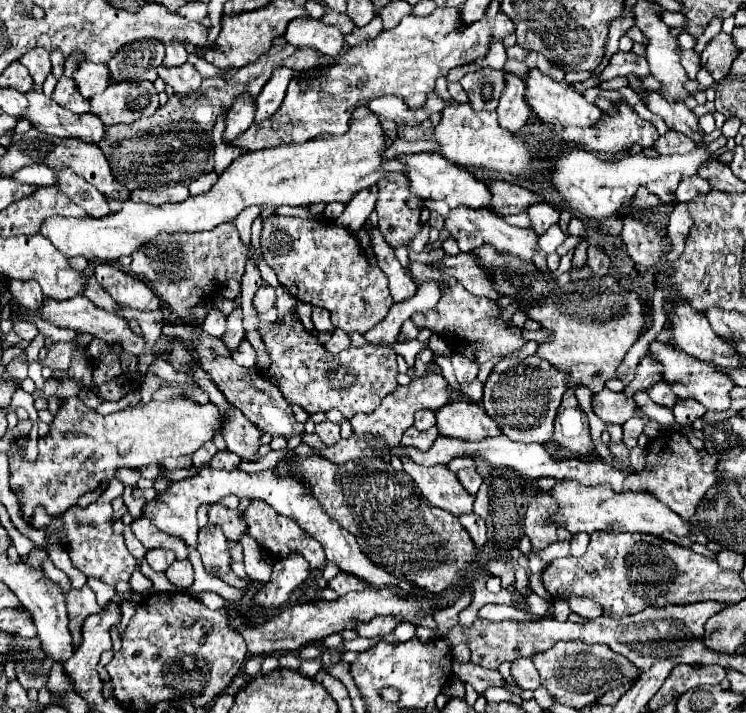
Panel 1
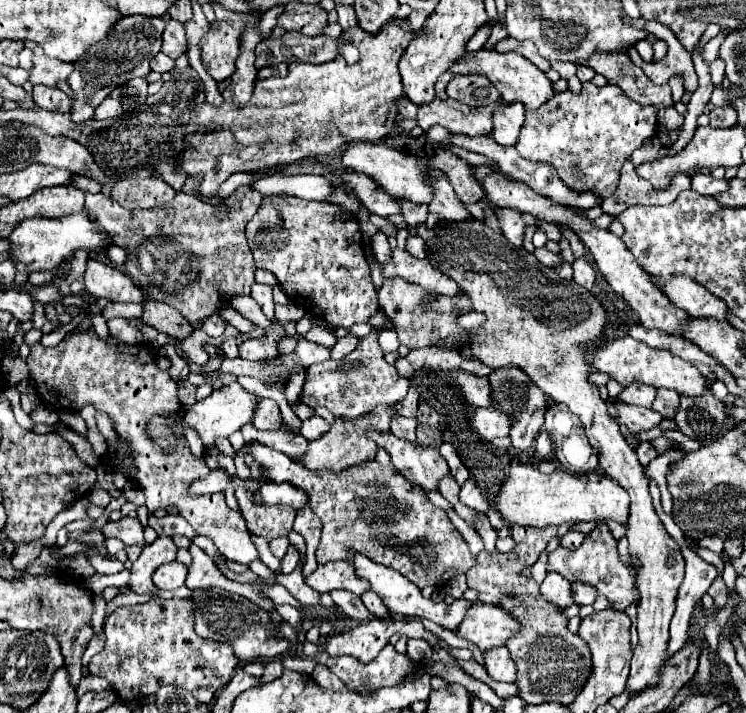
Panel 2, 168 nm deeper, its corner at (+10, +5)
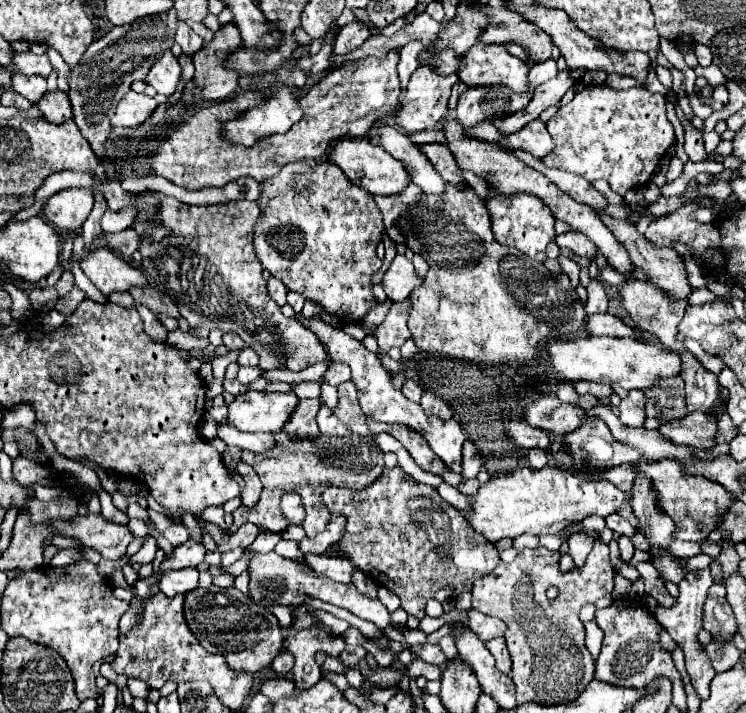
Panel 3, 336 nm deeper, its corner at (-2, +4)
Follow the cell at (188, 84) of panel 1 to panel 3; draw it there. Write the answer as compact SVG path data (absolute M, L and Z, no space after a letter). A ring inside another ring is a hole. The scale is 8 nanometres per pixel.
M164 51L162 57L152 65L146 83L152 85L158 93L172 93L176 89L180 73L182 67L178 63L178 57L172 51Z

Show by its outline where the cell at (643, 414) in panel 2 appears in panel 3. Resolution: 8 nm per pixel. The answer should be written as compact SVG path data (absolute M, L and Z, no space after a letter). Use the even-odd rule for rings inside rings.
M690 413L682 419L662 423L658 427L658 433L662 433L664 437L678 445L710 449L714 445L716 435L716 415L708 417L704 413Z

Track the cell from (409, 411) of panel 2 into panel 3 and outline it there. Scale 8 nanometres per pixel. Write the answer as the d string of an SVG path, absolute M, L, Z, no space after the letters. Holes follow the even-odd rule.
M406 379L406 383L404 383L404 387L402 387L402 393L410 399L410 401L414 401L414 403L420 403L420 399L422 399L422 395L424 395L424 389L416 383L416 381L412 381L412 379Z

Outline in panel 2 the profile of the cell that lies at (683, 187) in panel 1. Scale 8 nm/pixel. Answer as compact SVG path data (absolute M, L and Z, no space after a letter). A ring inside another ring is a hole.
M696 174L696 176L692 178L692 188L694 188L696 192L700 192L700 194L712 194L712 196L716 196L716 194L720 194L720 192L726 192L726 190L730 188L730 184L728 184L726 178L716 180L716 178L712 178L710 174Z

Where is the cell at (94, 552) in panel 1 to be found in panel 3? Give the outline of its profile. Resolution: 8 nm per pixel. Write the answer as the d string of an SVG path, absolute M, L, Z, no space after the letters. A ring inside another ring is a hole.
M148 538L141 549L129 558L128 564L133 563L149 563L154 560L157 551L157 543L154 538Z

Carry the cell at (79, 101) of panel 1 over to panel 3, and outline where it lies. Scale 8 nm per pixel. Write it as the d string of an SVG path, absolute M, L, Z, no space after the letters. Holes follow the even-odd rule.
M50 91L46 93L38 103L36 107L42 111L44 119L48 123L64 123L68 119L72 119L72 105L70 105L70 99L66 93L62 91Z

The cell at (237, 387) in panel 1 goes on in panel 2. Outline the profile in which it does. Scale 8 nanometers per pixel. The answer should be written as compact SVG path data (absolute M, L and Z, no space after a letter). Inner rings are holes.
M146 300L140 320L144 324L156 328L158 332L164 332L164 334L176 338L176 340L184 340L194 330L192 324L188 320L184 320L184 316L180 316L180 312L176 312L176 308L170 308L164 302Z

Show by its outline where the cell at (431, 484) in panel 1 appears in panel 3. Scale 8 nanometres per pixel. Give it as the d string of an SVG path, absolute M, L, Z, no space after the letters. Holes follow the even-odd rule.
M368 421L370 429L374 433L387 432L394 436L410 453L410 457L424 469L430 471L434 475L442 475L448 471L448 467L444 465L444 461L440 461L440 457L436 457L436 453L432 453L430 445L424 441L424 437L420 433L416 433L414 429L410 429L401 424L385 424L376 423L376 421Z

